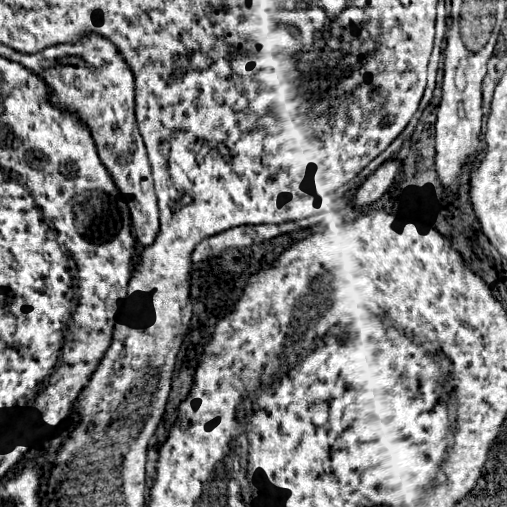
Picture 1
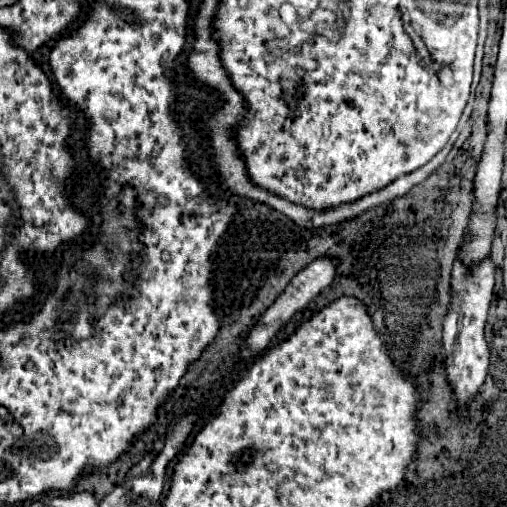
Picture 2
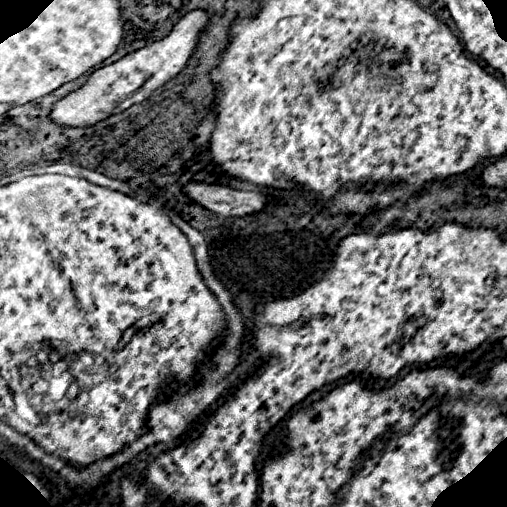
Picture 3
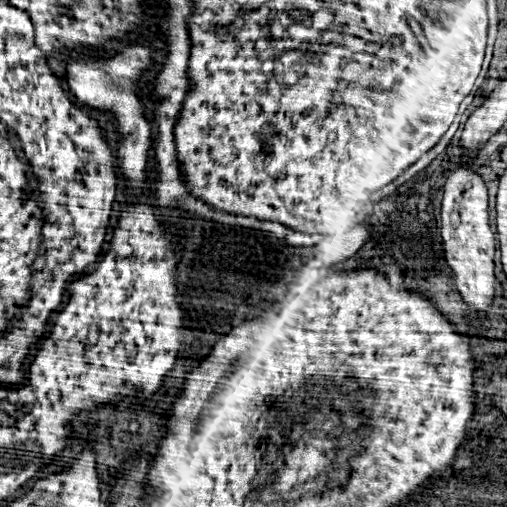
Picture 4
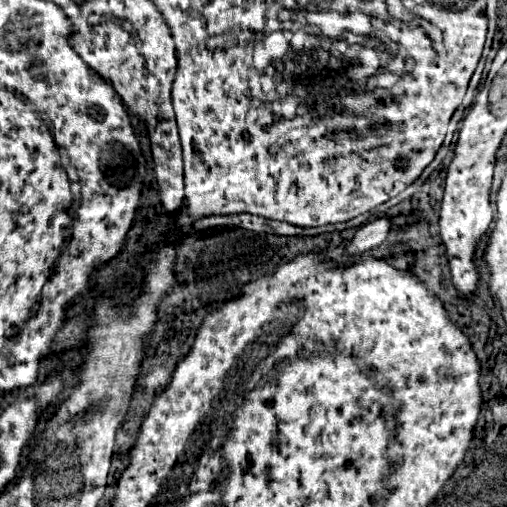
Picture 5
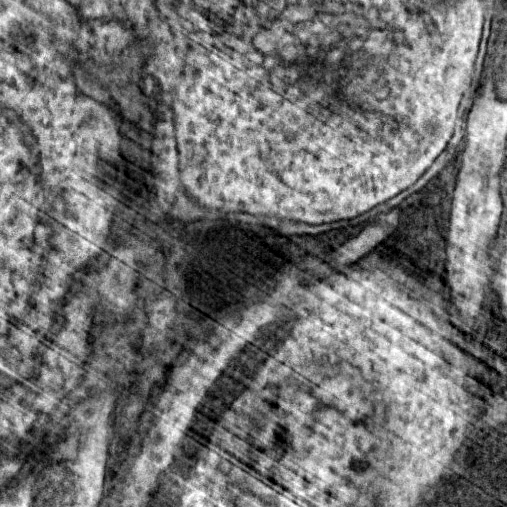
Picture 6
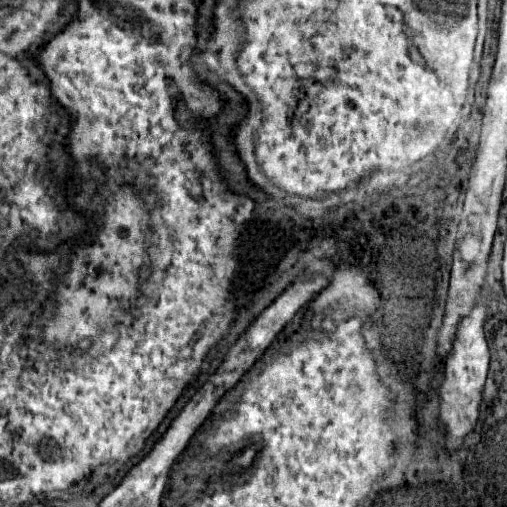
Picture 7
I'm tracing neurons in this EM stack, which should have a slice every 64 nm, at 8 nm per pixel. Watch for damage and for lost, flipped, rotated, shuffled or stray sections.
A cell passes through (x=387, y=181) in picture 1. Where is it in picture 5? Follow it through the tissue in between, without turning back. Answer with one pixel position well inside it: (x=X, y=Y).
(x=374, y=235)

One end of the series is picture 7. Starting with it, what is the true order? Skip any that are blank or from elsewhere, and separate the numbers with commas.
7, 2, 3, 4, 6, 5, 1

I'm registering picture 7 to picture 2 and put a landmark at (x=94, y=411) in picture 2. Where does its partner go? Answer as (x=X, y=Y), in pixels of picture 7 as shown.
(x=94, y=411)

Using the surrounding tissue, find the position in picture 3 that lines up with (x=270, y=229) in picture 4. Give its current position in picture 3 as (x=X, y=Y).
(x=211, y=263)

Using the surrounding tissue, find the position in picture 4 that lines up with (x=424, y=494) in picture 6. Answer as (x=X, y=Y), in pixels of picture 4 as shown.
(x=433, y=487)

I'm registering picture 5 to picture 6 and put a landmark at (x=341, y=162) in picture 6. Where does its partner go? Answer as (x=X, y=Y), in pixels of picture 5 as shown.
(x=331, y=167)

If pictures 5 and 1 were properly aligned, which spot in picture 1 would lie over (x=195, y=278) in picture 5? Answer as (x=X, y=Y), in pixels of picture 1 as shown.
(x=201, y=304)

